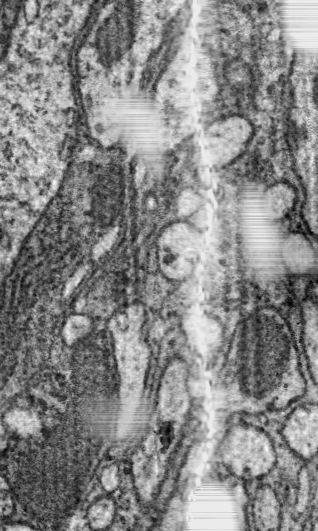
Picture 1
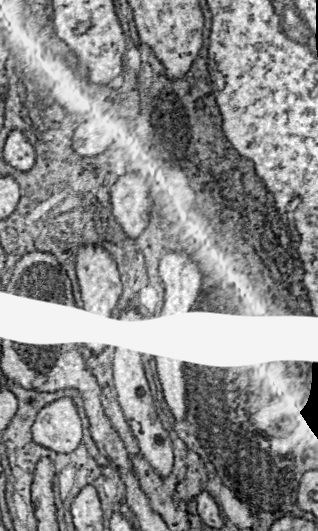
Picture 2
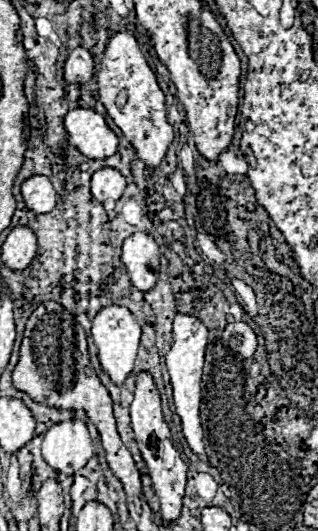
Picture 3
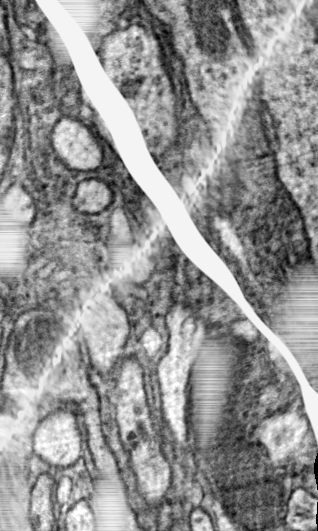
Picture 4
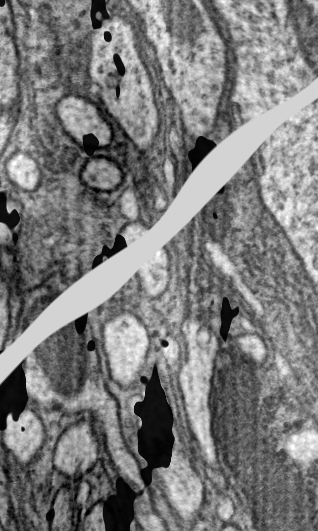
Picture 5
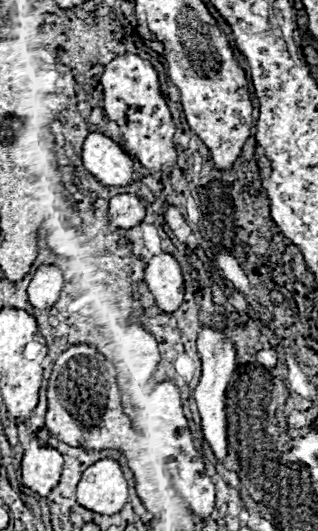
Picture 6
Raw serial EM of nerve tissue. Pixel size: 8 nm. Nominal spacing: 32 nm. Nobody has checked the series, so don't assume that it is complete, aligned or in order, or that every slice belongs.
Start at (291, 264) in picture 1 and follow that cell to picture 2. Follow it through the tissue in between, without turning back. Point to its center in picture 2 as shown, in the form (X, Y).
(0, 201)

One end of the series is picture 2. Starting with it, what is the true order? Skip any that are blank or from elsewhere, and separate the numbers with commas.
2, 6, 4, 5, 1, 3

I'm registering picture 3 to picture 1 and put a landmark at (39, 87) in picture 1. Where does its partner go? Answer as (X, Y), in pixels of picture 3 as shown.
(278, 96)

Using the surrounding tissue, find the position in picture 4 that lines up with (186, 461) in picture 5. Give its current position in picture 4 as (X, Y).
(156, 449)

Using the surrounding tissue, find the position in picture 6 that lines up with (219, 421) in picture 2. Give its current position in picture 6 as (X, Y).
(260, 451)

